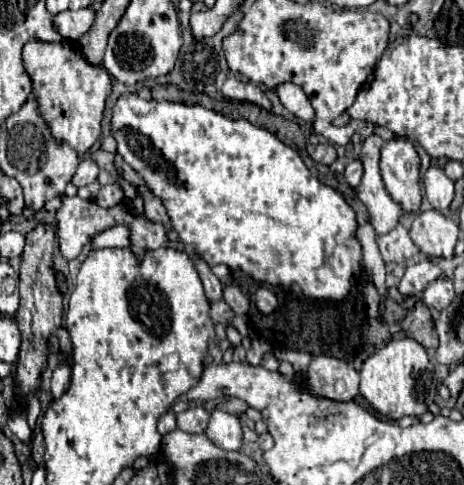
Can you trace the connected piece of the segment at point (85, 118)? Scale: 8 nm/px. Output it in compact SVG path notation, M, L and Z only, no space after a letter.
M28 42L24 46L24 64L26 64L26 72L32 78L32 96L38 98L40 104L40 112L44 116L44 120L48 122L54 138L68 142L76 152L86 152L90 150L90 146L96 142L96 138L100 136L100 120L102 120L102 112L104 112L104 102L110 94L110 74L106 72L104 66L90 66L82 54L78 44L70 42L70 44L48 44L48 42Z

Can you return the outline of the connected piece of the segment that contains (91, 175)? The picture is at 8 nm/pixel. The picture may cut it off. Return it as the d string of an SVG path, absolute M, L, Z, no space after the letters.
M88 158L88 160L80 162L80 166L78 166L78 170L76 170L74 178L72 178L72 184L76 188L82 188L86 184L92 184L96 178L98 178L98 166L96 166L94 160Z

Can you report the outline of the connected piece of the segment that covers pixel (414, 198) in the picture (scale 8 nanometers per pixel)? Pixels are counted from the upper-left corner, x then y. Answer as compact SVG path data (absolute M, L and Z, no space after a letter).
M392 138L384 144L380 156L380 172L388 194L404 208L418 212L420 208L420 156L406 138Z

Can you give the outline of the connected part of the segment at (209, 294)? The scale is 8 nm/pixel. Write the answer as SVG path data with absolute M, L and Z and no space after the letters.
M202 270L202 272L200 272L200 278L202 278L204 290L206 290L206 298L208 298L210 302L220 302L220 300L222 300L222 284L220 284L220 280L212 274L212 270Z

